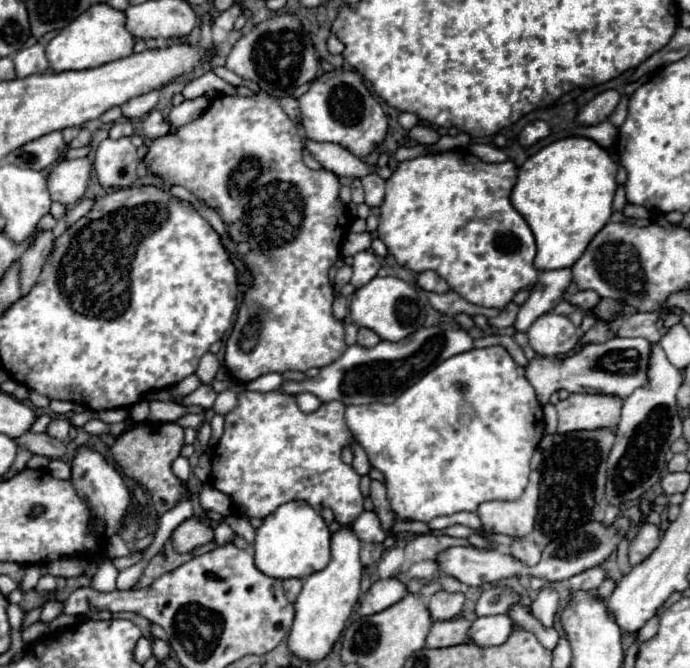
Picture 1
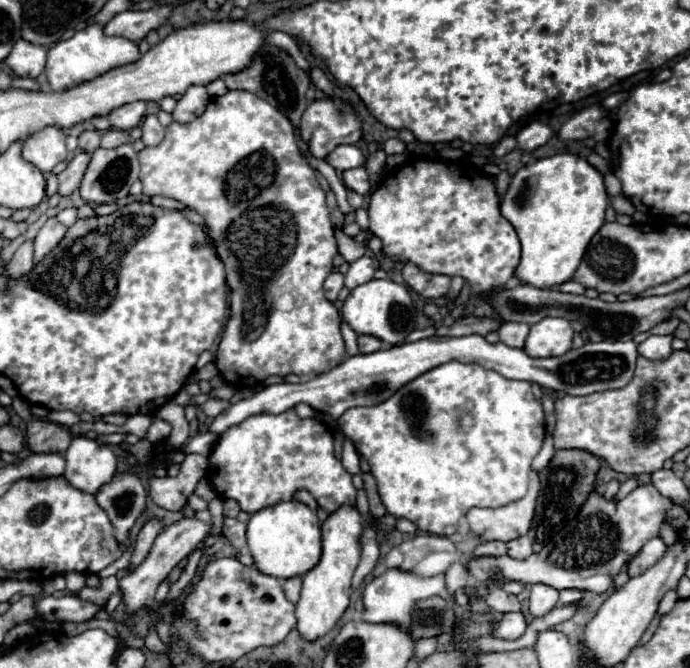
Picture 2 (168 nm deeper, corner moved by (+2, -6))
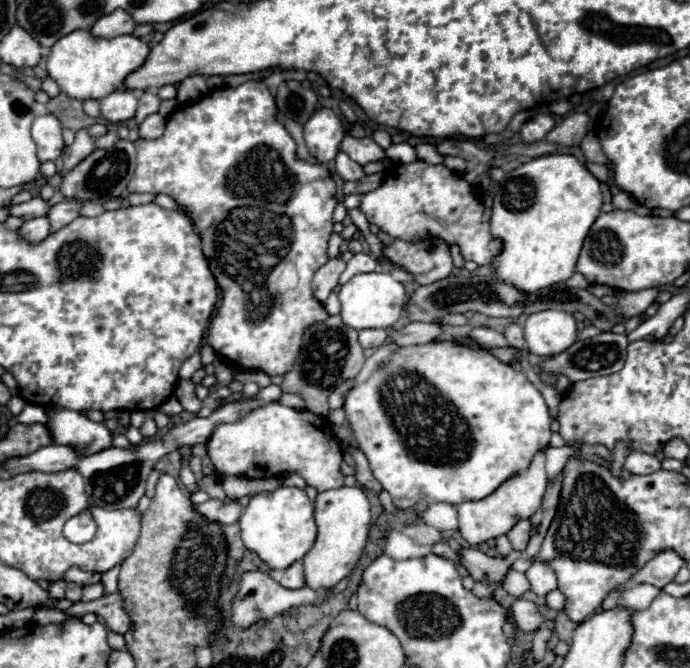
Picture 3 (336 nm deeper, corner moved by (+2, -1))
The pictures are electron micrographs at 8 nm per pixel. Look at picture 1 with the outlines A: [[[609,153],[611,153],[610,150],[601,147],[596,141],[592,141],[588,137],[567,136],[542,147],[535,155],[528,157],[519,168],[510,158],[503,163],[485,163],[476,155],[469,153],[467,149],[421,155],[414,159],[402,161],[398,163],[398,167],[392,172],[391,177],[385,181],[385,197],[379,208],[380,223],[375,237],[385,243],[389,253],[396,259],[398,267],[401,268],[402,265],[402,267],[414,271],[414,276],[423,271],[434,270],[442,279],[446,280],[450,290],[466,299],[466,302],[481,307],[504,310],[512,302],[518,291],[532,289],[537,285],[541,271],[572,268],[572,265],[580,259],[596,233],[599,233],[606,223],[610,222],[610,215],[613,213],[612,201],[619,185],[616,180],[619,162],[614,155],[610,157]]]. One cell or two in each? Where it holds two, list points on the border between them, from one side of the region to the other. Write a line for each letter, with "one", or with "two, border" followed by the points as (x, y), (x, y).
A: two, border (519, 168), (509, 201), (533, 234), (536, 248), (533, 264), (540, 271)

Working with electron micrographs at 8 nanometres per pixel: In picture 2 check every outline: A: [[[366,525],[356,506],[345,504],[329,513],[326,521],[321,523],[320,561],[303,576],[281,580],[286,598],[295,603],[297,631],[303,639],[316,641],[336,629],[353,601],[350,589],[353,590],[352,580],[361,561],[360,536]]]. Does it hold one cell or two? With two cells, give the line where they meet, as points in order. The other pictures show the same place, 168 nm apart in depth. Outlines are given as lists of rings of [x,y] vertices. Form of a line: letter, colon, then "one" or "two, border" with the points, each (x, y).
A: two, border (302, 576), (299, 597), (296, 603)

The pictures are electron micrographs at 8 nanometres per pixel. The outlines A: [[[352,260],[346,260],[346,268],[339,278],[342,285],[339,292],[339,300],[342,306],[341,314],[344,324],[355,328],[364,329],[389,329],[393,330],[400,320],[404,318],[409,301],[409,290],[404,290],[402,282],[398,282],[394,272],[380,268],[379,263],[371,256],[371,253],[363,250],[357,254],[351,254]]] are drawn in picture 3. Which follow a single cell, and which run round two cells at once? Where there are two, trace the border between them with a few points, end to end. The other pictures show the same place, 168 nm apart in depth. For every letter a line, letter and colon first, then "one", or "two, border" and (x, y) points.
A: two, border (378, 269), (358, 273), (342, 285)

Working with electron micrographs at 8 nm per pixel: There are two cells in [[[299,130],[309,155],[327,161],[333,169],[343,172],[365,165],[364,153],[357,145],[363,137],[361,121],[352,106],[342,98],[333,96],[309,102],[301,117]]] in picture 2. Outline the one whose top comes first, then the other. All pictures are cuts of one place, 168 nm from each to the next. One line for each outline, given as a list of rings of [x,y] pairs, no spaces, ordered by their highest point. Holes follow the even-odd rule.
[[[336,96],[309,102],[301,117],[299,130],[303,143],[309,150],[309,155],[320,160],[326,160],[334,148],[340,145],[358,144],[363,137],[361,121],[352,106]]]
[[[357,144],[340,145],[334,148],[326,160],[333,169],[341,172],[365,165],[364,153]]]

